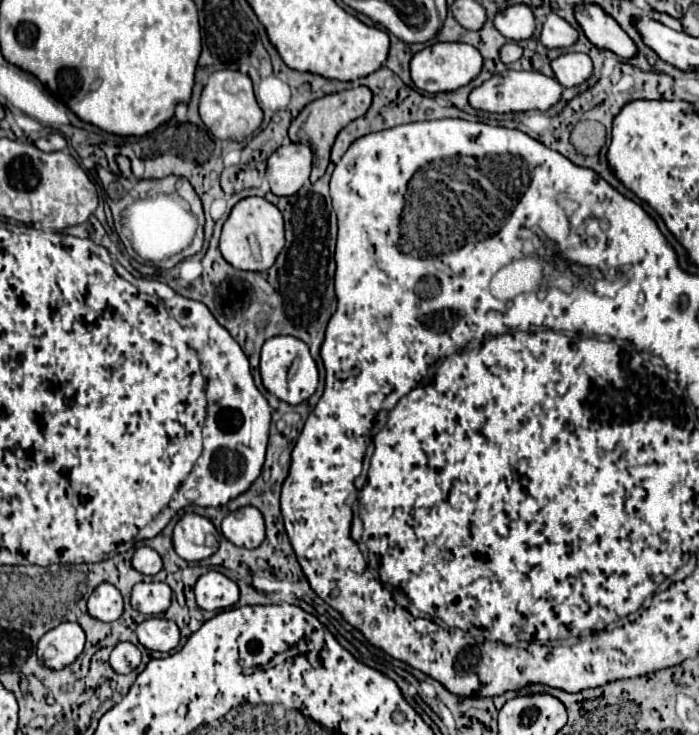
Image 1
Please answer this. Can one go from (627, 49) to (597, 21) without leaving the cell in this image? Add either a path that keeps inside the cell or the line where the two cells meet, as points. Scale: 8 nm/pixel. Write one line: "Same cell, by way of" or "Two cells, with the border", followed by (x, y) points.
Same cell, by way of (610, 37)

